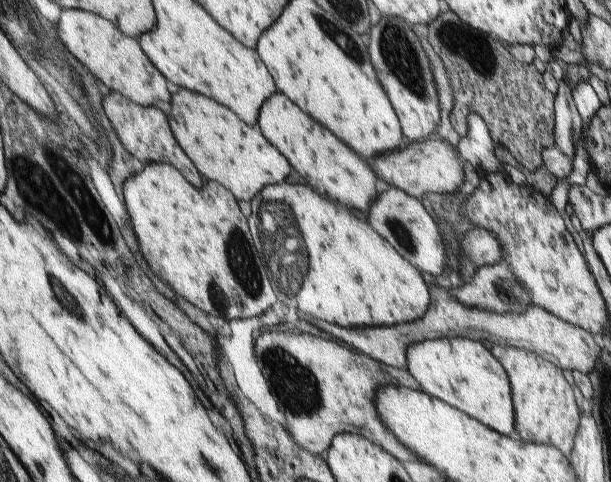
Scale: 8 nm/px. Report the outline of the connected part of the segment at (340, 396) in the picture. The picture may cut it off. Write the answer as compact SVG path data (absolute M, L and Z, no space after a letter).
M292 331L258 332L254 352L269 390L291 429L291 436L301 449L325 457L331 450L335 435L352 433L375 442L401 461L420 460L397 440L377 414L374 403L376 390L385 383L398 383L381 370L380 362L373 357L359 354L351 346L345 348L334 340L325 340L310 333L294 334Z

